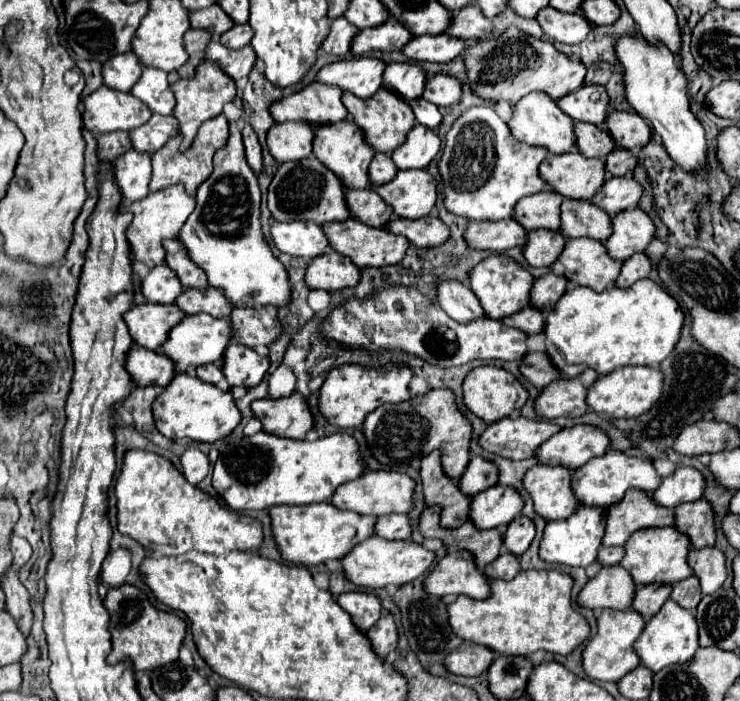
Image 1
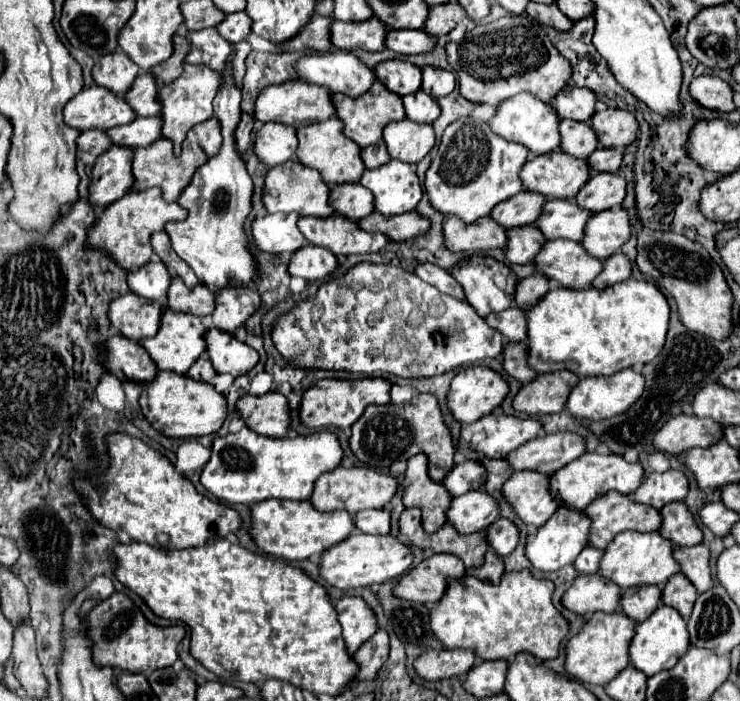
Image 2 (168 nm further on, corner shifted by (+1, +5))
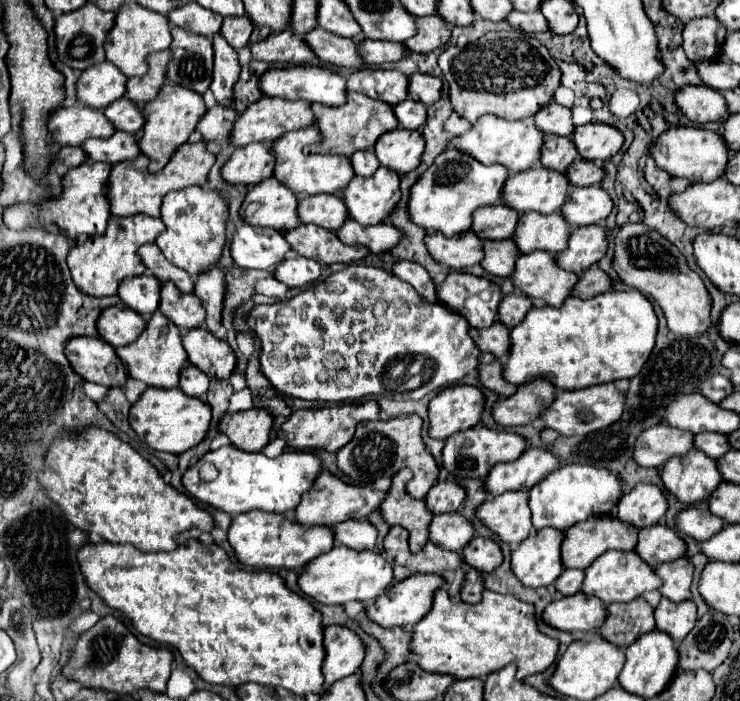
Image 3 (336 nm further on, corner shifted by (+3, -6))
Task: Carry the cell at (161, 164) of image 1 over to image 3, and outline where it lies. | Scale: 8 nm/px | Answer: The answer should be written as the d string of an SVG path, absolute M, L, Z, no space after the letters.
M201 140L195 144L181 144L171 156L171 160L167 162L167 166L157 174L149 174L147 160L143 154L139 154L135 160L113 164L109 174L109 190L107 190L109 212L117 218L133 216L133 214L149 214L157 218L163 196L171 190L183 190L187 186L205 186L213 162L215 162L215 154L209 152L207 144Z

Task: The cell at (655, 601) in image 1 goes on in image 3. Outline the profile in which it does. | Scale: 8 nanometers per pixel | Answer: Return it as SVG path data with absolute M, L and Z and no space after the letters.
M631 600L629 604L609 604L607 618L599 626L599 636L607 642L627 648L639 636L655 630L653 608L643 600Z

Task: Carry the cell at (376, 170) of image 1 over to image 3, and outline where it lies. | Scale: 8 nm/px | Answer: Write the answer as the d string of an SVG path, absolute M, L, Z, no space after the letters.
M369 148L369 150L355 152L351 156L351 166L357 176L371 176L379 168L379 160L377 160L373 148Z

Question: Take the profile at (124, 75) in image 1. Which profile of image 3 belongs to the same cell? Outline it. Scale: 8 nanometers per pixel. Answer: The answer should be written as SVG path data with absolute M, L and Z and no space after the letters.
M109 62L89 66L77 78L77 100L89 108L105 110L125 94L125 82L125 74Z

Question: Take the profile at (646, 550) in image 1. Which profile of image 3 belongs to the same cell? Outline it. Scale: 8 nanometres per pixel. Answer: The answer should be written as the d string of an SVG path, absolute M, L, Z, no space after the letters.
M609 550L601 554L589 568L585 568L585 580L579 592L587 596L597 596L603 604L613 604L613 602L629 602L647 590L657 590L659 586L661 580L657 578L655 570L649 564L645 564L635 552Z

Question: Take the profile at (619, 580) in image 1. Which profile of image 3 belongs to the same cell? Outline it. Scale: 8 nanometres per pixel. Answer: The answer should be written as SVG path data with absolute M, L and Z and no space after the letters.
M581 592L553 600L543 610L543 620L563 632L597 630L597 624L601 624L601 616L605 616L605 604L593 600L593 596L581 596Z

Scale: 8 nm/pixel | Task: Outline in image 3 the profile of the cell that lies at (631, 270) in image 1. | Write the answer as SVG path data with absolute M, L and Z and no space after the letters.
M593 266L589 270L585 270L577 284L573 286L571 290L571 296L579 296L579 298L591 298L591 296L597 296L597 294L603 294L611 288L611 280L609 276L599 268L599 266Z

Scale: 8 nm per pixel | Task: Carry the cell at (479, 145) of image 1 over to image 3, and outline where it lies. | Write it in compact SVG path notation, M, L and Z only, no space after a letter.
M447 148L441 152L435 162L419 176L419 180L409 190L407 214L409 220L423 230L439 230L443 236L455 236L457 232L469 230L469 216L479 208L501 200L501 184L505 184L509 172L497 166L483 166L461 152Z

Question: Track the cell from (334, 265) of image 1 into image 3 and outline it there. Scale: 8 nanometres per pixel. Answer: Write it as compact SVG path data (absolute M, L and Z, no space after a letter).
M289 256L275 268L275 278L287 288L305 288L321 274L321 266L303 256Z

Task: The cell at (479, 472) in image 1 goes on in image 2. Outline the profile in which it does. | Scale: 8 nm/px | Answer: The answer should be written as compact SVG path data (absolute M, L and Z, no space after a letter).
M465 461L453 467L453 471L443 479L447 491L457 497L473 489L481 489L485 485L487 471L479 461Z

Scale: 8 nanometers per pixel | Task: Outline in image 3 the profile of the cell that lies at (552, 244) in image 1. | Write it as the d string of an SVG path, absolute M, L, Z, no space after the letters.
M489 240L483 244L485 258L481 260L481 268L493 276L511 276L513 264L521 252L513 246L513 240Z

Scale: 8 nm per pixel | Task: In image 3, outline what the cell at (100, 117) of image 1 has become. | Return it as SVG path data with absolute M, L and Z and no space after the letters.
M81 104L57 108L49 118L47 130L59 146L81 146L87 138L109 138L115 132L103 112Z

